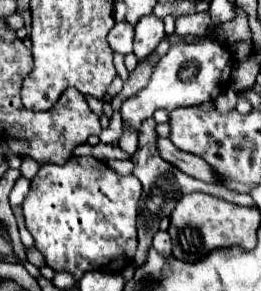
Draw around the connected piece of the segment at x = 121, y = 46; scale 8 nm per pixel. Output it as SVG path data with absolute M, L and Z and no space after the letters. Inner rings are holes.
M116 22L116 26L108 32L108 44L114 52L128 54L134 44L134 26L130 22Z

